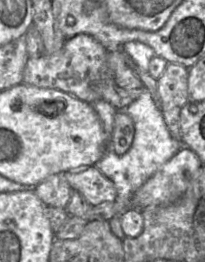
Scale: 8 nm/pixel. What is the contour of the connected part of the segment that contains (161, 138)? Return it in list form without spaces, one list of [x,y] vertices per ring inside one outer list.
[[[144,89],[125,112],[133,120],[135,128],[131,147],[123,155],[117,155],[108,148],[94,165],[115,184],[117,190],[115,201],[120,205],[120,211],[130,208],[135,192],[183,147],[182,142],[171,136],[158,103],[147,89]]]

